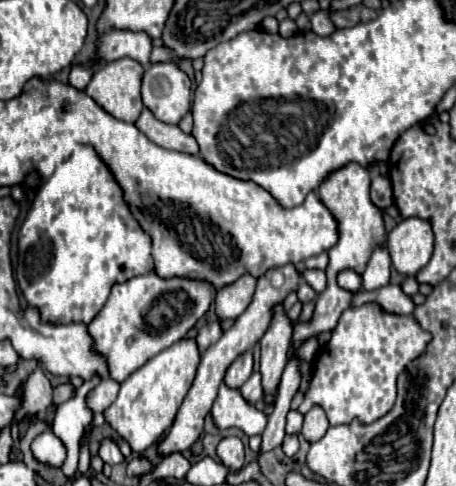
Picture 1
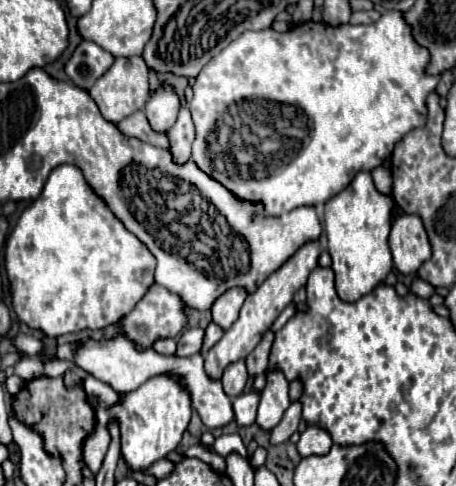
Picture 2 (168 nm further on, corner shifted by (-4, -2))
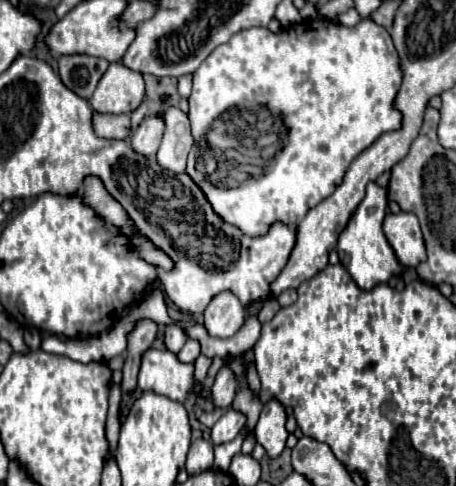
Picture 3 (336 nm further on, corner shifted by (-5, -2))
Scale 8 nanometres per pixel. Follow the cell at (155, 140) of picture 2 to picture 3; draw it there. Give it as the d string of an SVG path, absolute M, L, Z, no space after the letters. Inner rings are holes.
M95 112L93 126L101 138L125 140L131 136L131 118L127 114L113 116L113 114L97 114Z

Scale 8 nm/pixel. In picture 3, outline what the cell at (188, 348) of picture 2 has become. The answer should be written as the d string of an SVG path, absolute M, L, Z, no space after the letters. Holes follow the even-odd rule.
M167 326L167 330L165 330L165 346L167 346L167 350L177 354L185 346L185 342L187 342L187 334L179 326Z

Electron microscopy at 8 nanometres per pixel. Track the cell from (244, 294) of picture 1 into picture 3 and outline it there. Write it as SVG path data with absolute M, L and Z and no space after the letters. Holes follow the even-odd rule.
M231 292L217 294L205 310L205 328L211 336L231 338L245 322L245 308Z

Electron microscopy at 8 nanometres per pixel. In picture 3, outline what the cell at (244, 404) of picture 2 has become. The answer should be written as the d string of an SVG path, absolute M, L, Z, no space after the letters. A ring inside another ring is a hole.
M229 408L219 418L219 422L211 428L211 440L213 440L213 444L221 444L221 442L233 440L239 434L239 430L243 430L245 424L247 424L247 418L243 418L243 412L235 410L235 408Z

